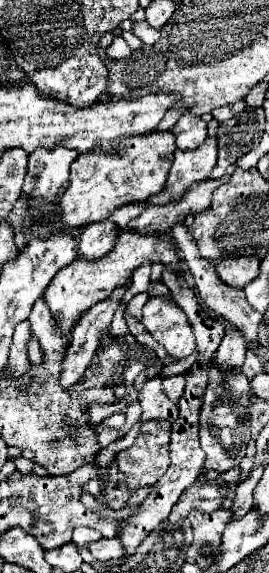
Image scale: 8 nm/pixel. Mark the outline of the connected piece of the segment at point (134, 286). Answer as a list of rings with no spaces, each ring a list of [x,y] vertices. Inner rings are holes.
[[[143,263],[141,269],[137,269],[137,271],[133,273],[133,277],[131,277],[133,281],[131,281],[129,289],[125,291],[125,295],[123,295],[123,299],[121,299],[121,305],[127,305],[133,295],[143,293],[143,291],[149,289],[149,275],[151,275],[151,265],[149,265],[149,263]]]

